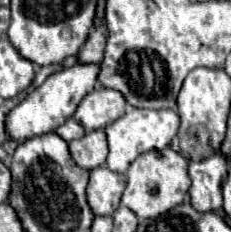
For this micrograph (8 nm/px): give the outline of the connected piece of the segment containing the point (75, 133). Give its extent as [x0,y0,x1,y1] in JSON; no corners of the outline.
[56,119,84,141]

